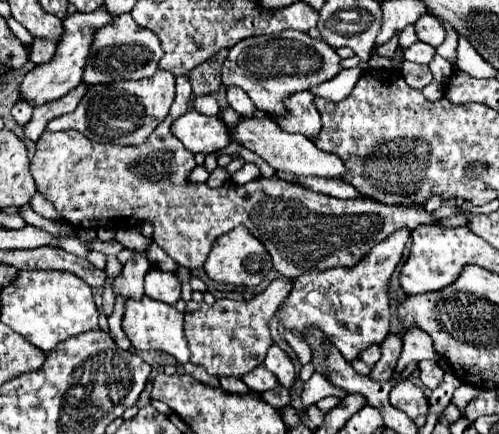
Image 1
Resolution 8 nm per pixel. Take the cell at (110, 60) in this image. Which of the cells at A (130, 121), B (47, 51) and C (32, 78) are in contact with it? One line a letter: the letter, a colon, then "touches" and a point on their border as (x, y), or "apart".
A: touches (123, 80)
B: apart
C: touches (91, 45)

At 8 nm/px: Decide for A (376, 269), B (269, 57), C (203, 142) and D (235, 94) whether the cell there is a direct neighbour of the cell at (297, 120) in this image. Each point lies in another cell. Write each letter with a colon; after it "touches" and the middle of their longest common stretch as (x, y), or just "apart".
A: apart
B: touches (283, 102)
C: apart
D: apart

